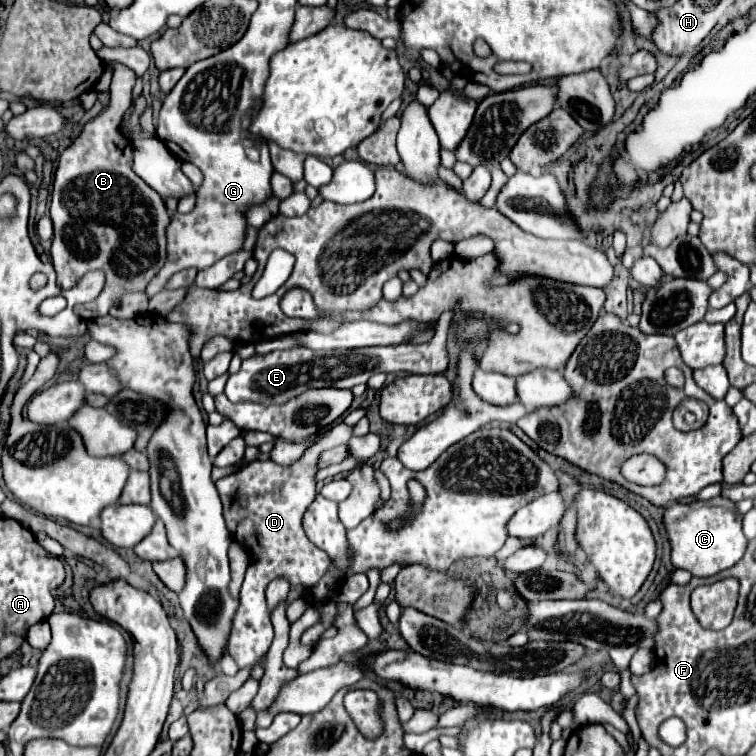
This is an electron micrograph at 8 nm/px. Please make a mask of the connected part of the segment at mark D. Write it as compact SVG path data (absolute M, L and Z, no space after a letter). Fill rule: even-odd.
M338 423L330 433L316 441L296 463L284 467L274 461L252 461L228 477L216 481L220 499L224 503L224 521L234 541L238 541L250 555L244 585L240 591L240 607L232 619L232 637L228 639L228 651L240 669L254 667L268 651L274 631L266 609L264 591L270 581L286 579L290 585L312 587L330 567L326 551L308 541L302 529L302 515L316 499L316 473L320 453L336 445L348 443L352 429Z

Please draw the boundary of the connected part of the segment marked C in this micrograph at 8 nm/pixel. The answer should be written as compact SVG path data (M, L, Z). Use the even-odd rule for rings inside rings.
M716 497L708 501L694 501L690 505L674 503L664 511L664 529L670 541L670 561L678 569L686 569L696 577L710 577L740 561L746 551L746 537L742 533L742 517L736 515L734 503Z

